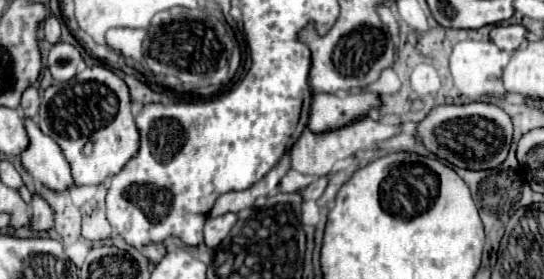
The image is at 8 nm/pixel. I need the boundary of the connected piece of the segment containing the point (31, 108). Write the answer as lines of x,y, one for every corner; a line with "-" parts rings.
29,87
25,89
23,97
21,97
21,109
23,109
23,115
25,117
35,117
39,113
39,103
41,103
41,97
39,97
39,91
35,87

